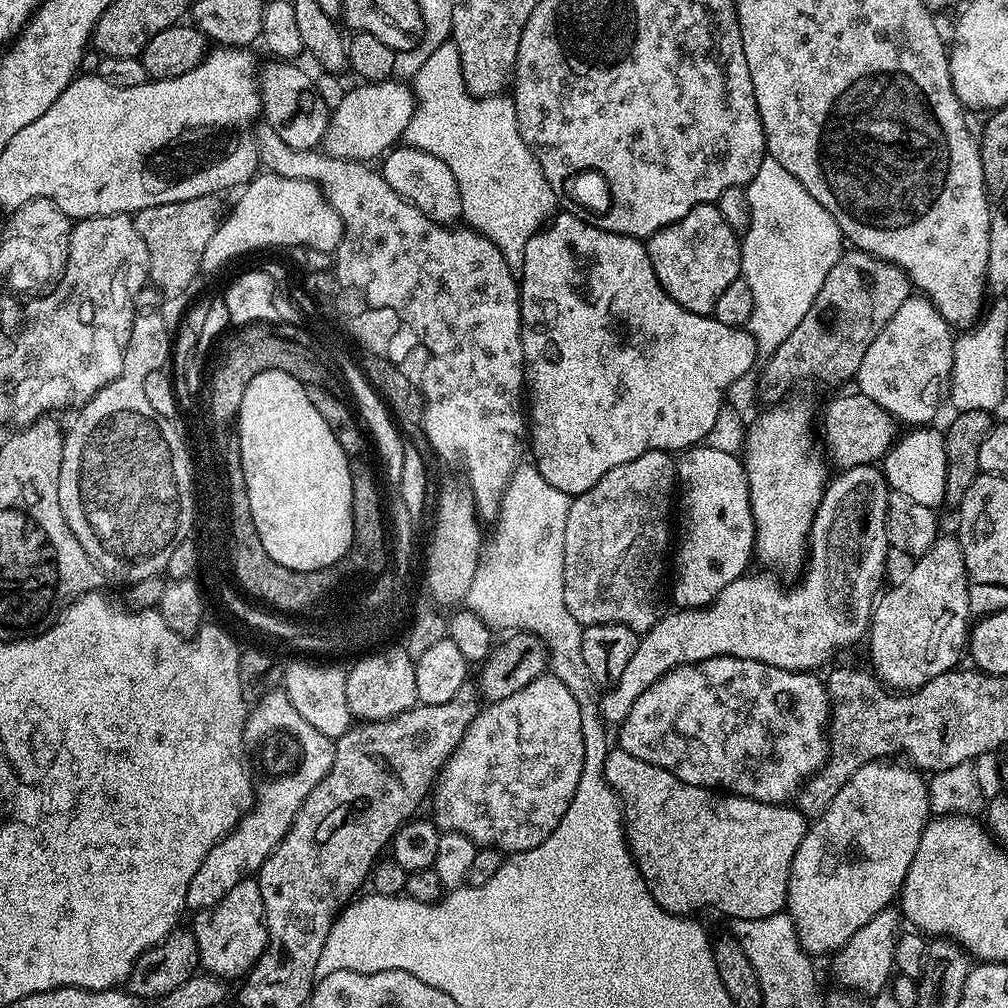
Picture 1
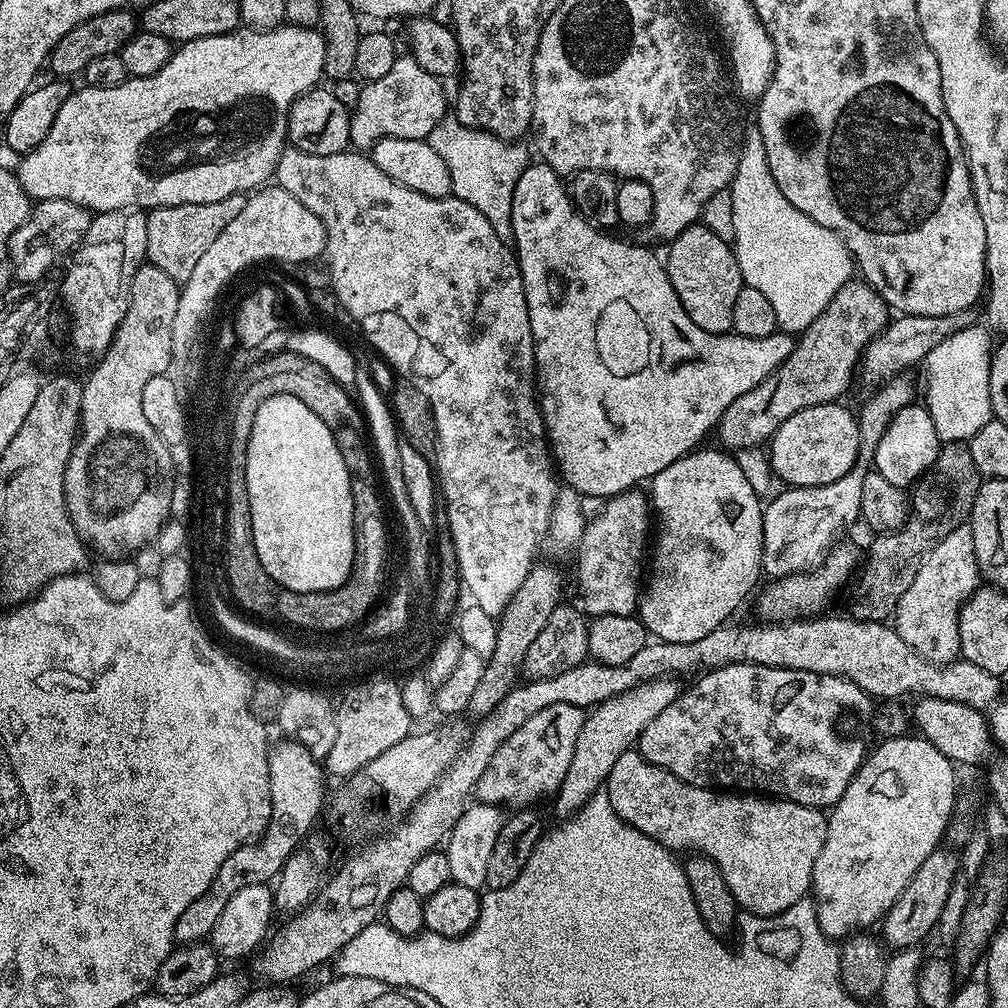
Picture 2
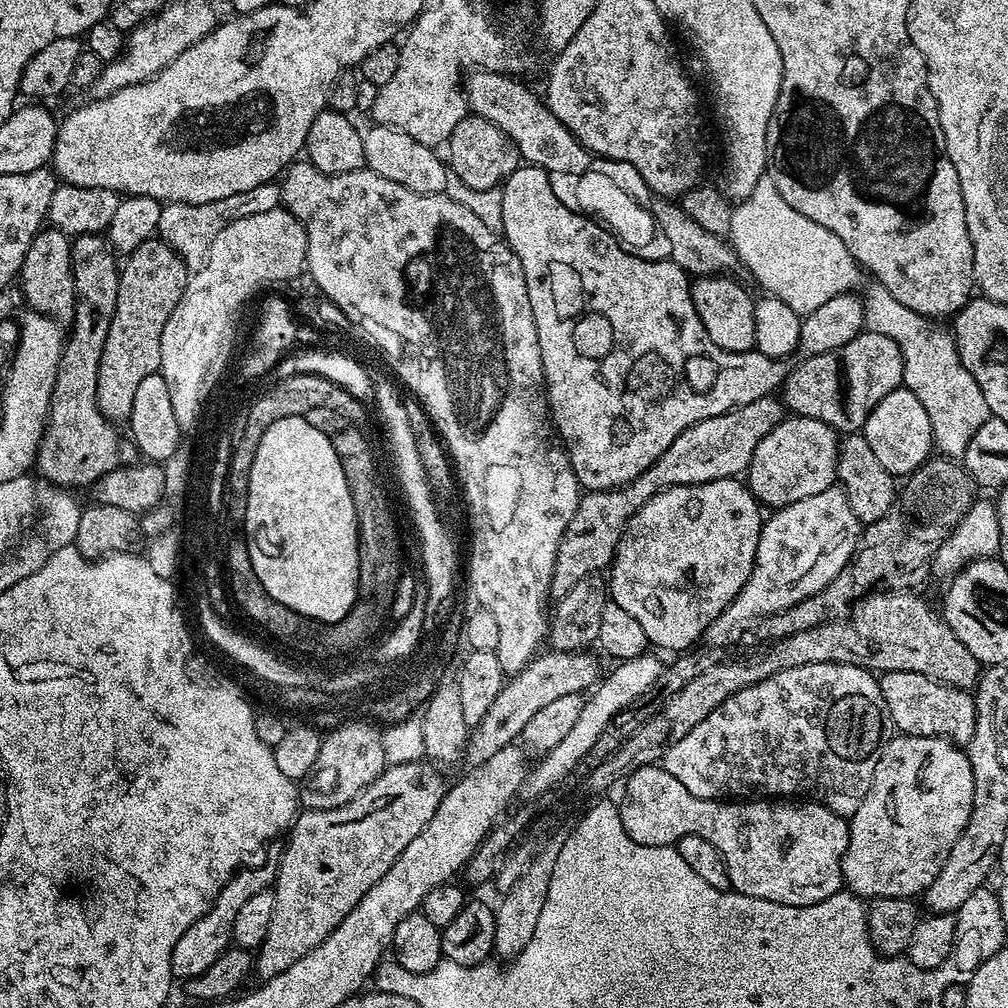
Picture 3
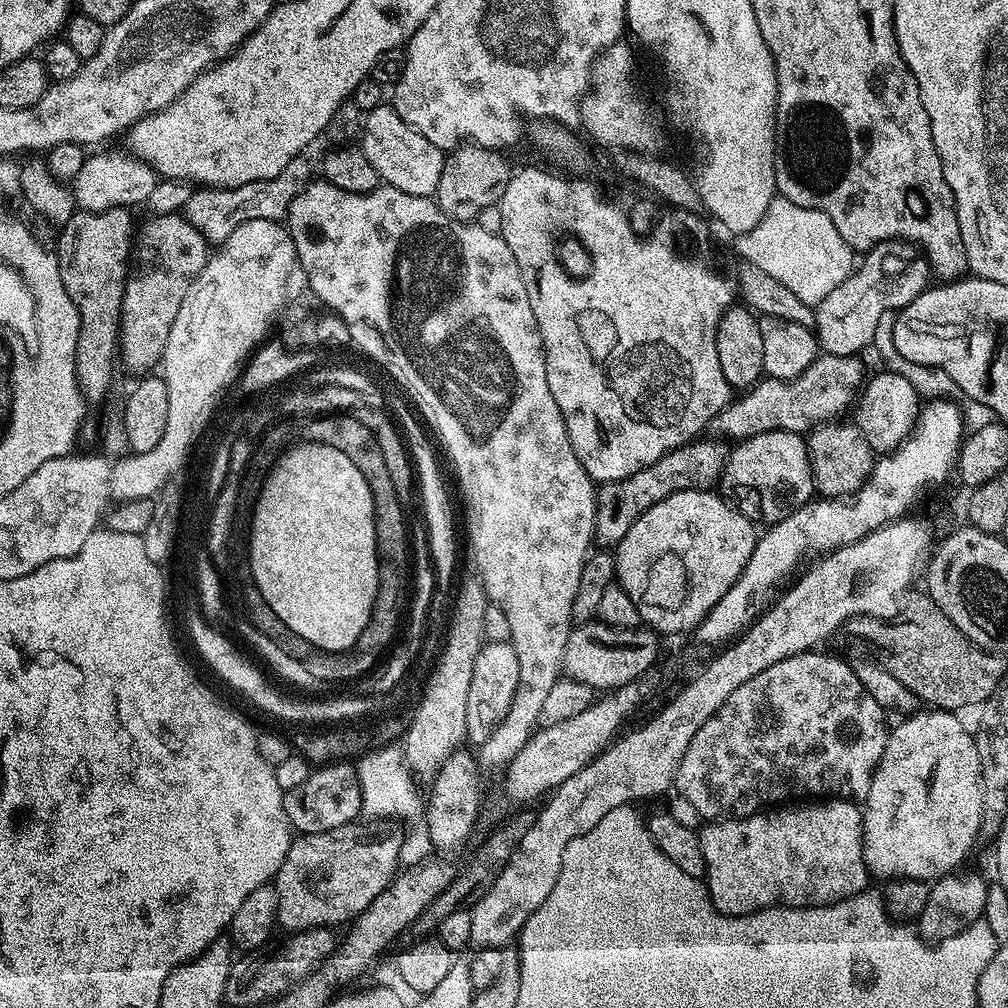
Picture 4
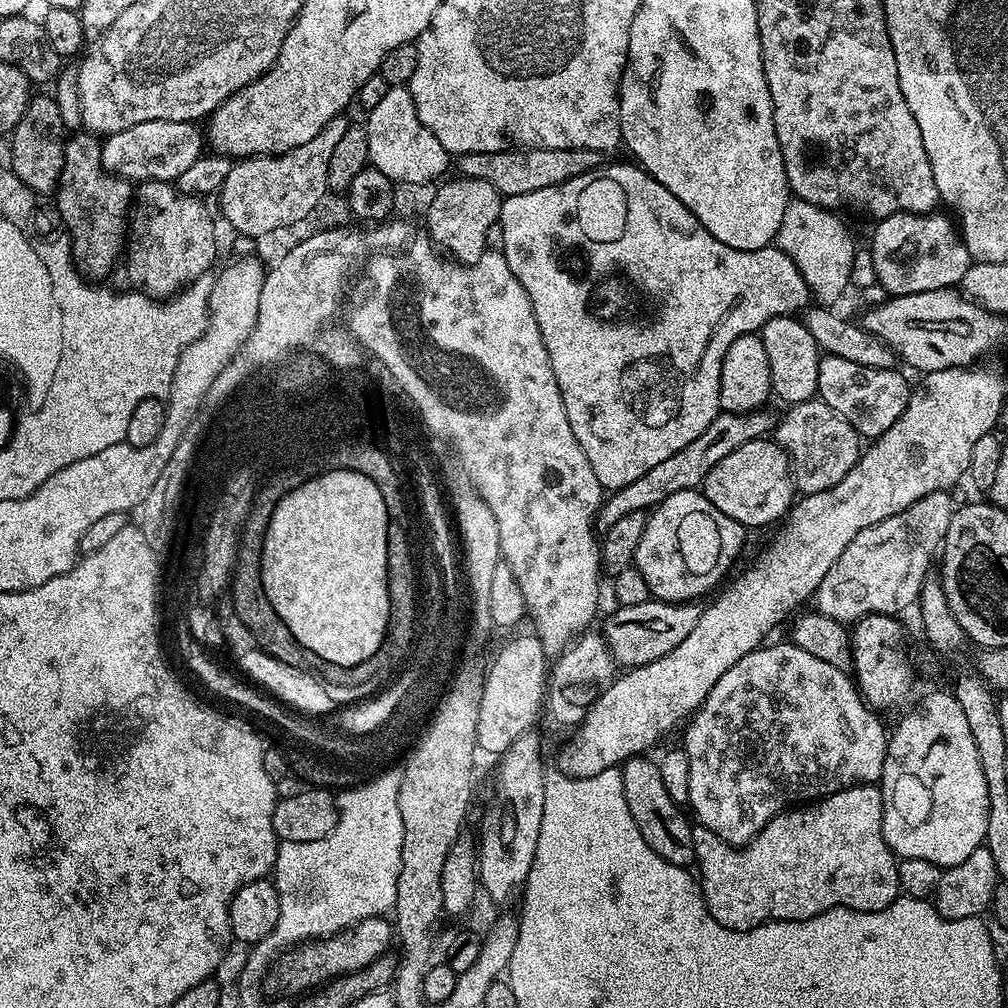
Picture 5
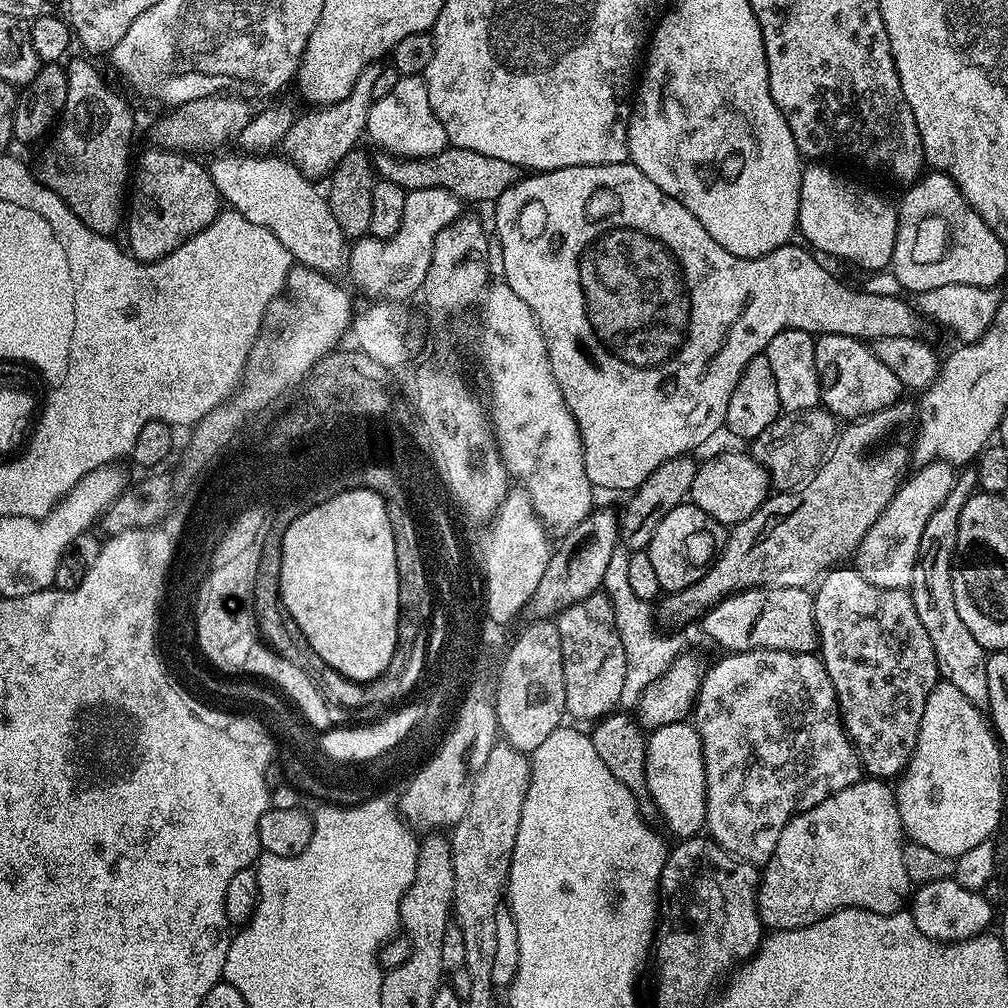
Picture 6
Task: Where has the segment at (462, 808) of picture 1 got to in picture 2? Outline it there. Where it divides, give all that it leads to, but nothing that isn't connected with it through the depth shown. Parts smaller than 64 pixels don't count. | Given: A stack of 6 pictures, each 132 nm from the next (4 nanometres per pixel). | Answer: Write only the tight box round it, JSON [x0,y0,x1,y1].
[474,704,585,806]

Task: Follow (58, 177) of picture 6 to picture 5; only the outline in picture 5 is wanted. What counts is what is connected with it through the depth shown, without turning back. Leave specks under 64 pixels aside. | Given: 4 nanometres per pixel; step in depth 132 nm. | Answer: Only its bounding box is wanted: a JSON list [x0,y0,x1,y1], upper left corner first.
[54,130,134,282]

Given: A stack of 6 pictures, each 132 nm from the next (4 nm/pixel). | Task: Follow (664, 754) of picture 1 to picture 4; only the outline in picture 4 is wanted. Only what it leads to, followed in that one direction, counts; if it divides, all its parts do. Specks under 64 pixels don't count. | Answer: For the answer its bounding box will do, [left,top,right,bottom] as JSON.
[674,650,890,818]

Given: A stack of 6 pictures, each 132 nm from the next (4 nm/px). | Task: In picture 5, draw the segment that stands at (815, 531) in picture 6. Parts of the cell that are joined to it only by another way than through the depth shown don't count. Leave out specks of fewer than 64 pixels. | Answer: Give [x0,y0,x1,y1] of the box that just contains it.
[602,598,701,669]

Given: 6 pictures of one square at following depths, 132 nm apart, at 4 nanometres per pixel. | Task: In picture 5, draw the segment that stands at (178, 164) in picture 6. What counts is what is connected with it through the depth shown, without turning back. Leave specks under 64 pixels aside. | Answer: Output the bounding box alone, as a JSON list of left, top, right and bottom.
[126,180,216,298]

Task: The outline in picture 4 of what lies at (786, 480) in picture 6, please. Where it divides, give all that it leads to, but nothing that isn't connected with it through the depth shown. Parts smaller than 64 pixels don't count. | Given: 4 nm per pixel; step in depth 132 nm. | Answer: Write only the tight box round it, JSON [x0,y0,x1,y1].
[807,422,874,498]

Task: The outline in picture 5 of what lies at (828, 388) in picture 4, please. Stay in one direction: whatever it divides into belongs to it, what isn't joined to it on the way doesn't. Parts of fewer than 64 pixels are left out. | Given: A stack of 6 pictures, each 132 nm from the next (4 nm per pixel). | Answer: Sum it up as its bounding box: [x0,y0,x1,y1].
[596,410,777,534]

